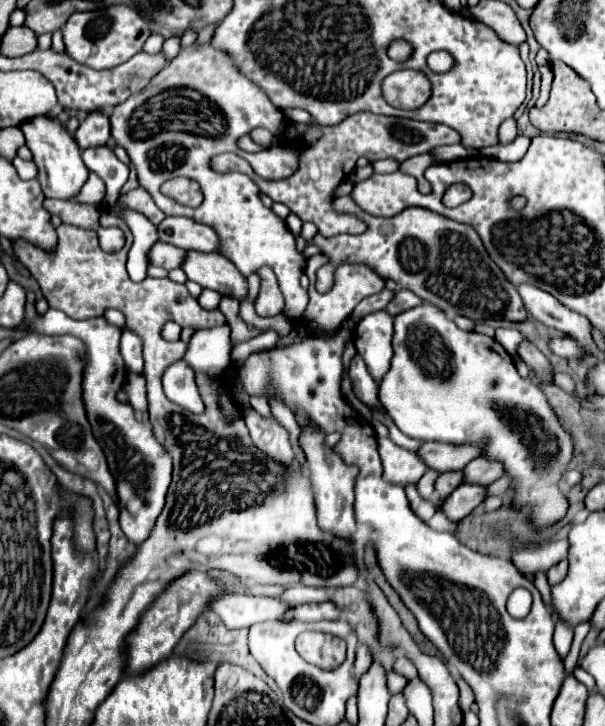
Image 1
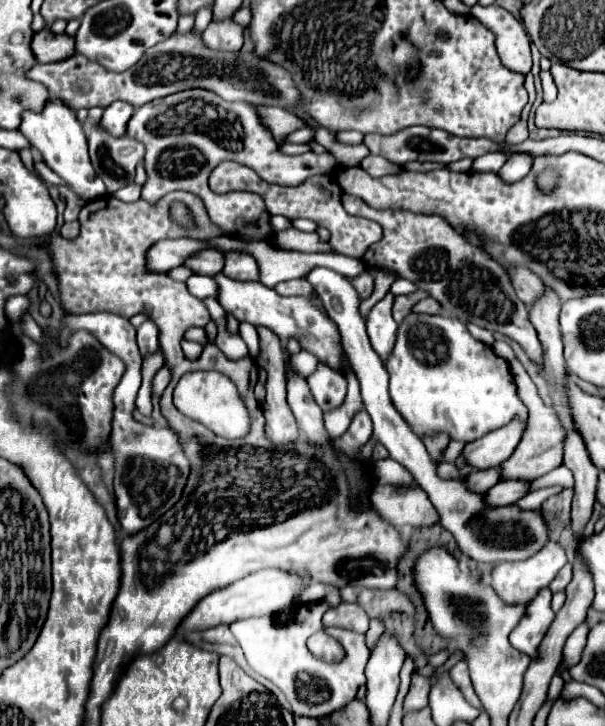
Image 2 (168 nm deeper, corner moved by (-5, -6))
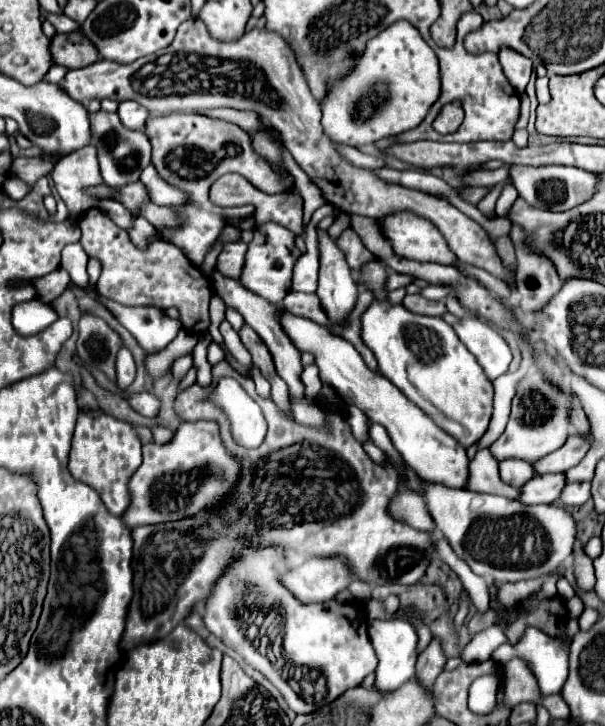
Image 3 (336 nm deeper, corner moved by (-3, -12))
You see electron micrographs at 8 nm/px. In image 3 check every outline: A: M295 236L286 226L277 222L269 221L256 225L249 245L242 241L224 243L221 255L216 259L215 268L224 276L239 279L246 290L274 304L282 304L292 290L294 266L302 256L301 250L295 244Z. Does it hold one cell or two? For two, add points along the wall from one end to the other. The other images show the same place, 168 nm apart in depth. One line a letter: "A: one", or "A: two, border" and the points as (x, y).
A: two, border (248, 245), (243, 262), (239, 278)

